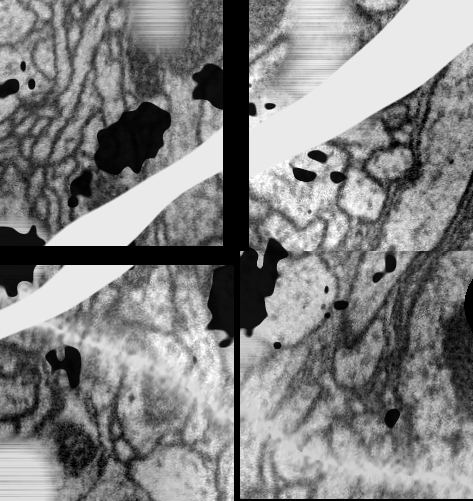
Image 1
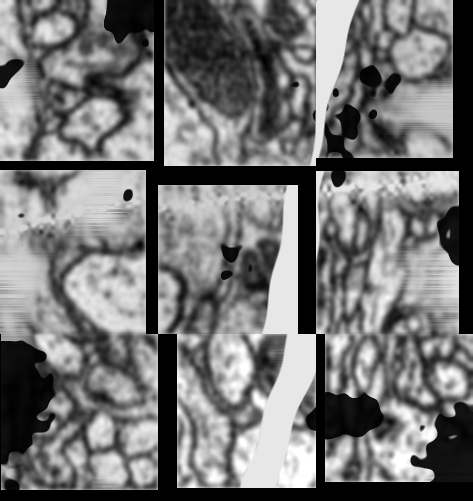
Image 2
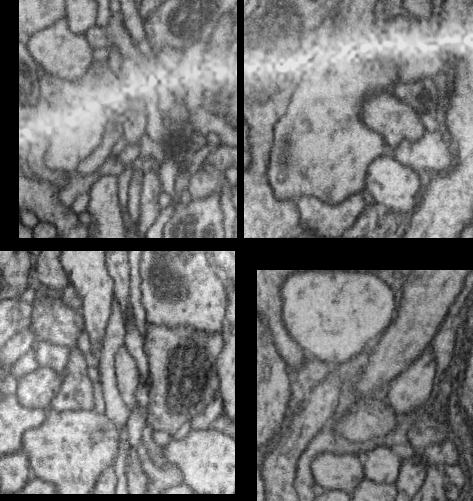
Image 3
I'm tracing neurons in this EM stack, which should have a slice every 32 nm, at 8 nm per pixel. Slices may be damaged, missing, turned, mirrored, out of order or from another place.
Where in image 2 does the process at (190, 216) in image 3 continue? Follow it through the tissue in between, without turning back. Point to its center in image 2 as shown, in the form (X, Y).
(257, 309)

